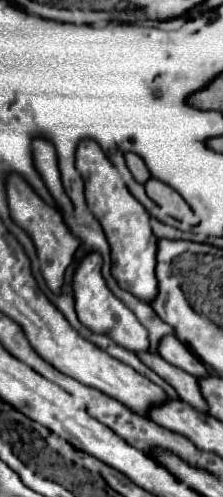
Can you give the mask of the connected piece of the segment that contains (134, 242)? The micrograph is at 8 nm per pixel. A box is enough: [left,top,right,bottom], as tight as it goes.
[77,138,157,302]

